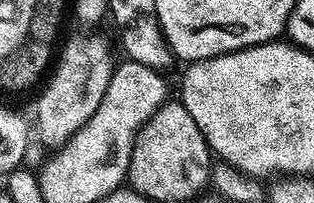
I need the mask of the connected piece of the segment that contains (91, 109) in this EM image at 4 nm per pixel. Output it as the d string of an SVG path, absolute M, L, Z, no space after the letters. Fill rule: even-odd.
M102 36L66 44L43 84L44 92L36 99L35 138L37 135L46 146L54 147L52 149L64 148L78 129L82 129L82 125L94 117L98 105L102 105L102 97L106 97L106 85L110 85L113 70L112 53Z

